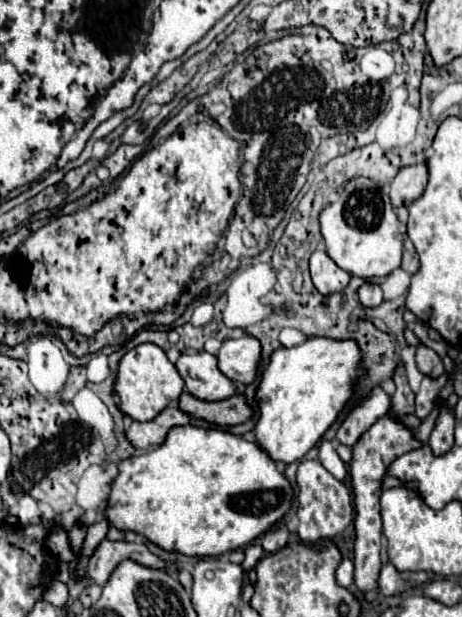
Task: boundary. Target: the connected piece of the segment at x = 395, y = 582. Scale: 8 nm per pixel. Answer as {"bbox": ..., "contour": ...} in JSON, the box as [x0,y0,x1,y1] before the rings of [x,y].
{"bbox":[380,563,428,597],"contour":[[[386,563],[380,571],[380,593],[384,597],[394,597],[400,593],[406,593],[410,589],[420,587],[422,583],[428,581],[428,575],[424,571],[416,571],[416,573],[398,573],[390,563]]]}

